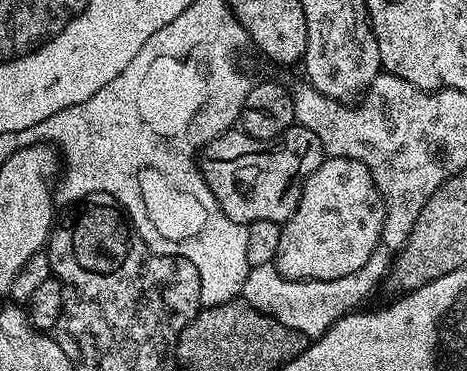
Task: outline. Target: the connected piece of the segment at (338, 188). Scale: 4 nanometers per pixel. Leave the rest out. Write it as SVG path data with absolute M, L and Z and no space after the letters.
M352 158L323 159L320 167L307 178L296 210L282 225L280 248L276 250L274 267L289 280L331 280L344 278L352 270L360 270L382 242L382 227L386 217L386 204L380 190L364 162Z

